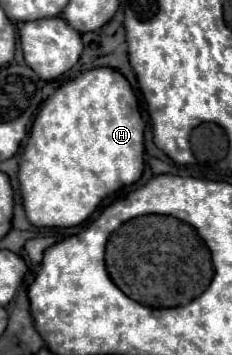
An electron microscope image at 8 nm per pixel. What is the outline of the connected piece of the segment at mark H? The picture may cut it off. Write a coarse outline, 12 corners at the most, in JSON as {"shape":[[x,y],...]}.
{"shape":[[127,77],[61,85],[19,163],[27,219],[75,227],[143,173]]}

